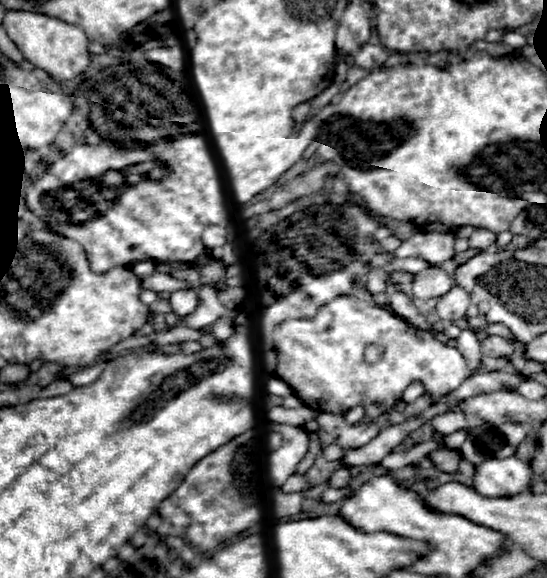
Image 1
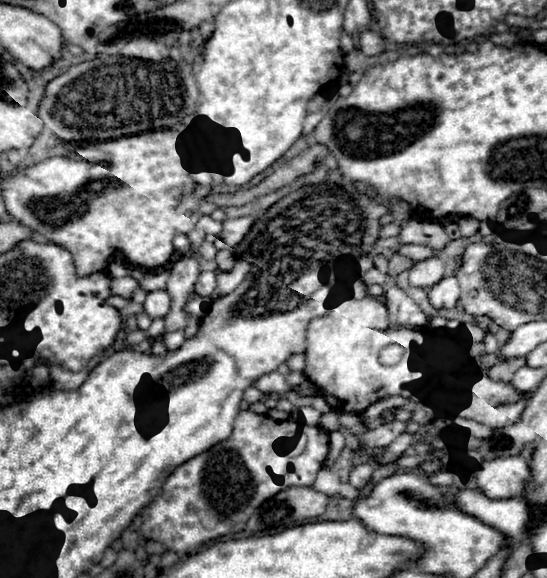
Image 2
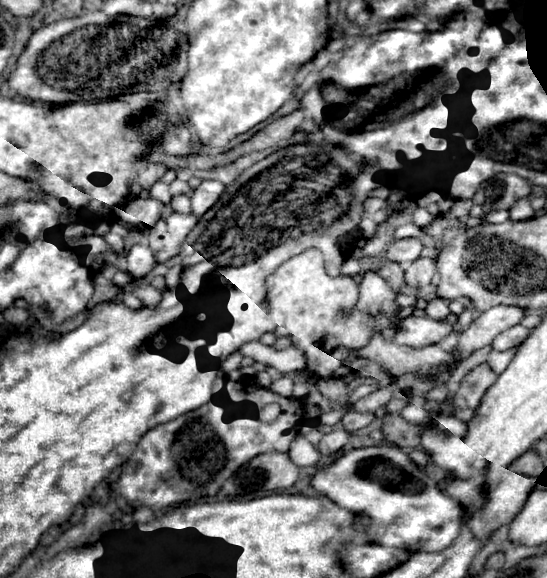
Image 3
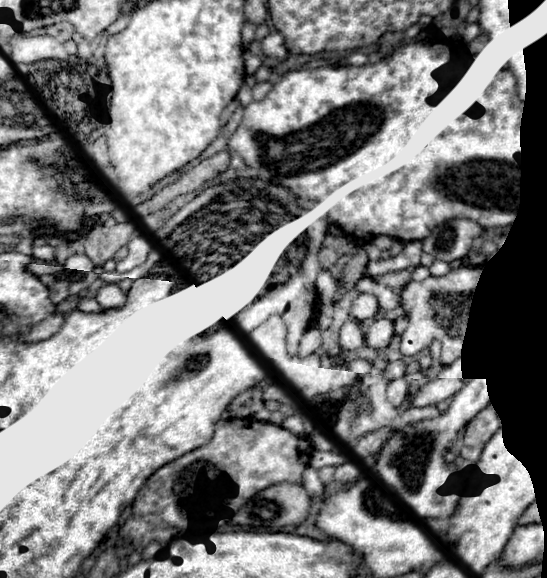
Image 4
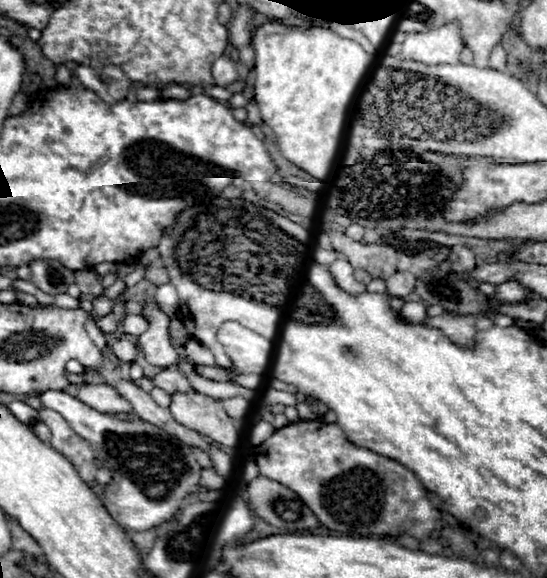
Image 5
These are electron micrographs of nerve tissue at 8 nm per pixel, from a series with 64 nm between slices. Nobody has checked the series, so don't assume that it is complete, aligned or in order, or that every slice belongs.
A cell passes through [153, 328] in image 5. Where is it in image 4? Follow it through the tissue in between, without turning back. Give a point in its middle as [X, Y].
[351, 337]

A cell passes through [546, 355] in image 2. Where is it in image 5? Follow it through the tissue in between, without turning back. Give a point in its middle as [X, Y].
[75, 450]

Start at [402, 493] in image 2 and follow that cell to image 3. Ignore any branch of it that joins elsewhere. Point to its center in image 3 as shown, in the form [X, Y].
[408, 511]

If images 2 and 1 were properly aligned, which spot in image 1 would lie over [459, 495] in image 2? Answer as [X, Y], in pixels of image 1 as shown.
[446, 493]

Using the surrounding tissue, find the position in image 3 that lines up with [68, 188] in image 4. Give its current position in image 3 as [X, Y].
[103, 154]

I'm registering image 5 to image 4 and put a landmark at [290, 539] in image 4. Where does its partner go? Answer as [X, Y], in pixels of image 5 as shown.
[271, 539]

